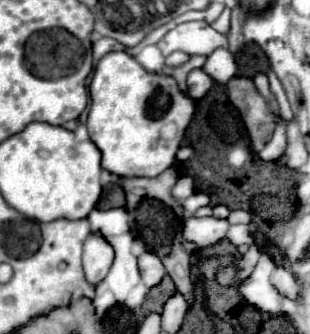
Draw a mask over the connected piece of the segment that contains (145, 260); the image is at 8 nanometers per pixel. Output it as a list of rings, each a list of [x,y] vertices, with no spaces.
[[[143,253],[139,257],[139,271],[141,271],[141,279],[147,287],[155,287],[165,275],[165,267],[155,253]]]

